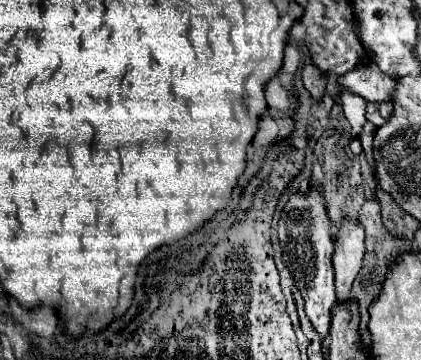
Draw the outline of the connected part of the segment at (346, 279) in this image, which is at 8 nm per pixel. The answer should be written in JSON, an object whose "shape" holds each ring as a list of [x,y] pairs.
{"shape":[[[357,221],[343,223],[339,231],[339,239],[335,241],[335,255],[333,255],[333,267],[335,267],[335,291],[337,301],[349,301],[351,299],[351,285],[361,269],[363,259],[363,227]]]}

